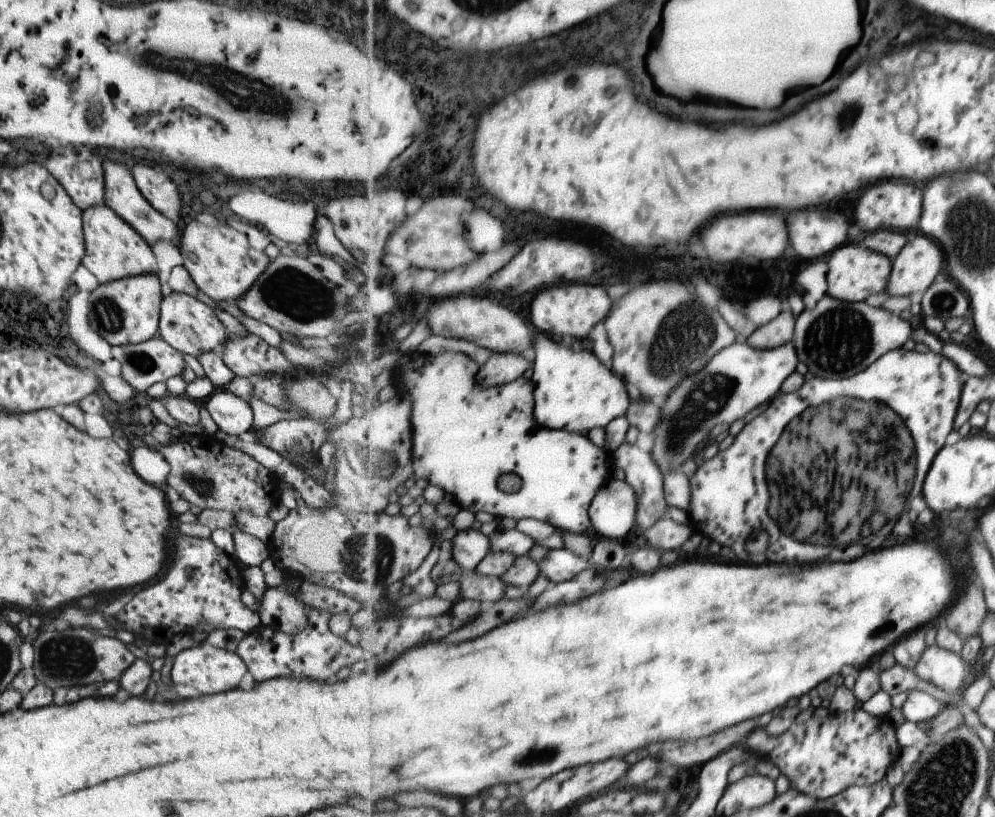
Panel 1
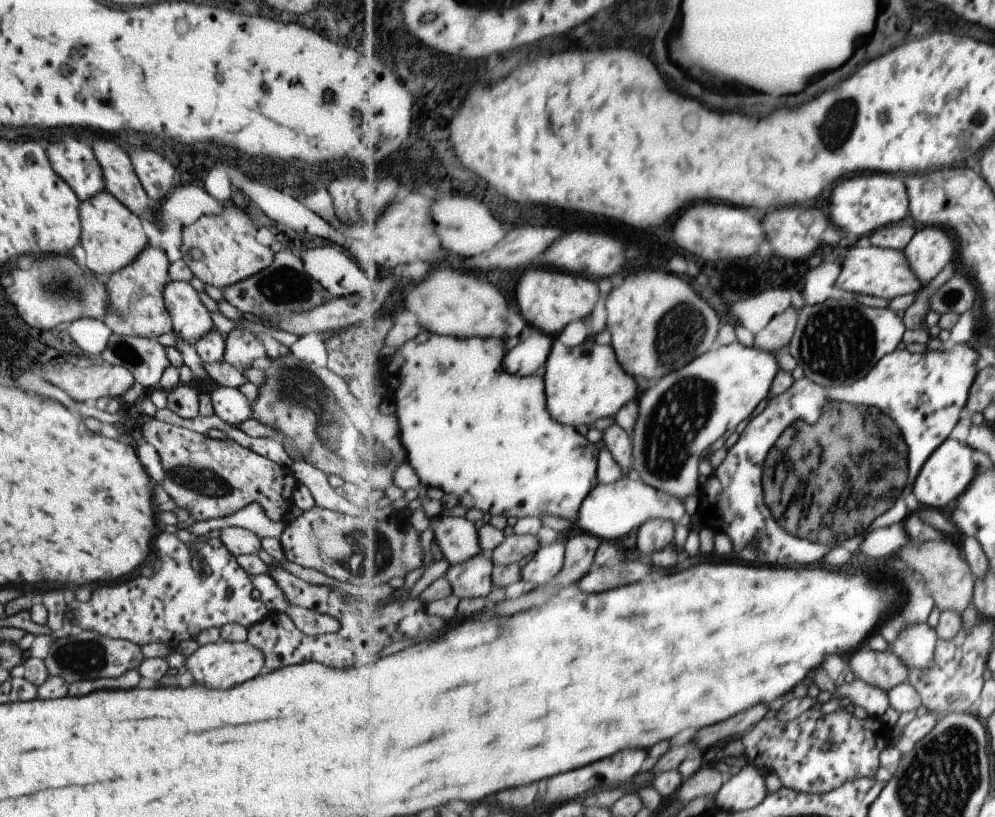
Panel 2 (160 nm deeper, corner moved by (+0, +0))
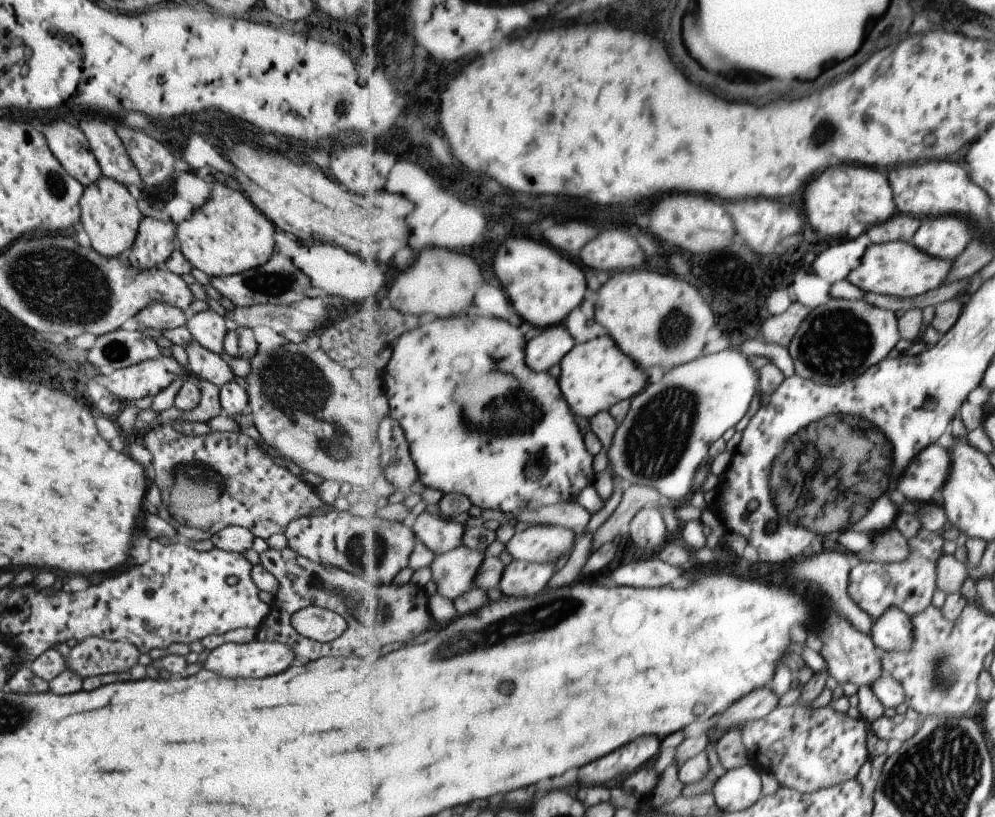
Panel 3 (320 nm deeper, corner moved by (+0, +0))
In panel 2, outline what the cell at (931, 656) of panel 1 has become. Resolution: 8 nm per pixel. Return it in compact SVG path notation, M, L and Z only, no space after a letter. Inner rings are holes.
M929 624L909 625L908 628L897 636L889 650L909 667L930 667L939 640L936 629Z

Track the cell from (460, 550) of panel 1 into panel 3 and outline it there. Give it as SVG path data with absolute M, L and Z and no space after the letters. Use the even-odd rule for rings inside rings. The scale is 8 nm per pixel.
M420 510L412 526L416 538L435 555L448 553L463 545L465 526Z

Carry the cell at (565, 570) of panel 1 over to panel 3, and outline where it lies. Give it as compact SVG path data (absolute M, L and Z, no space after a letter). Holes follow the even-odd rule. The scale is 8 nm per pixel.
M512 559L503 571L499 589L507 597L535 596L550 584L553 566Z

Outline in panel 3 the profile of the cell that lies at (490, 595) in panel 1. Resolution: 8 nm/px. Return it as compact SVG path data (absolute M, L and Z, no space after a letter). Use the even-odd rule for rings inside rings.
M465 545L436 555L430 567L437 583L437 594L454 601L471 590L485 559L482 552Z

